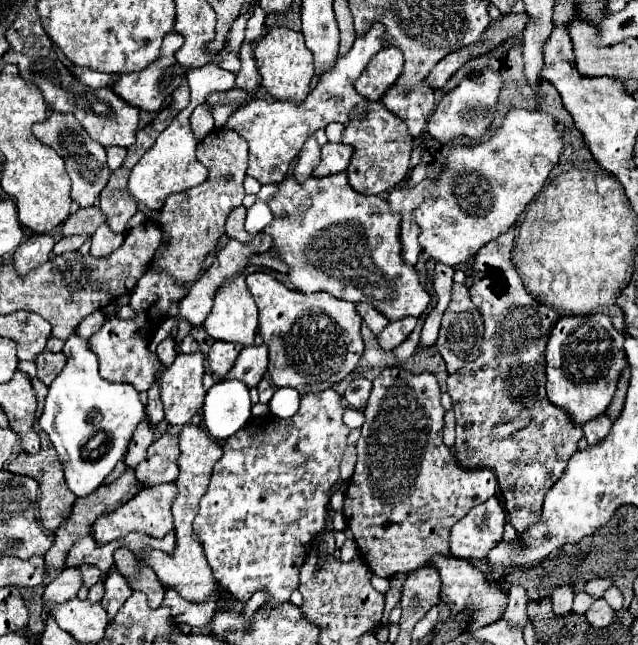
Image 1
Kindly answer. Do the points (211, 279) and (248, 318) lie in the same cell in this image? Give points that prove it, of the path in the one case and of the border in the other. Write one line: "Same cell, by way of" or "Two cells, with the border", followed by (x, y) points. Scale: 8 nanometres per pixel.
Two cells, with the border (203, 326), (208, 314), (211, 312), (216, 290), (221, 288), (231, 277), (234, 277), (234, 274), (242, 271)

